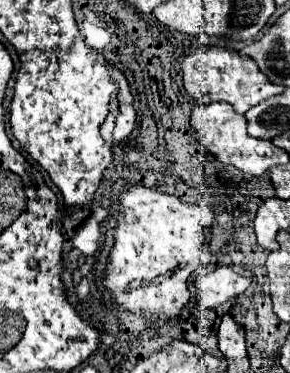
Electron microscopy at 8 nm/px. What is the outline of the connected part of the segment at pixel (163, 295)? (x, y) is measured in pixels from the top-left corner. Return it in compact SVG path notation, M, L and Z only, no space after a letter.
M133 185L121 193L115 245L109 255L105 287L121 307L143 311L157 325L175 319L189 301L187 279L201 265L201 253L215 217L214 205L187 205L179 197Z

